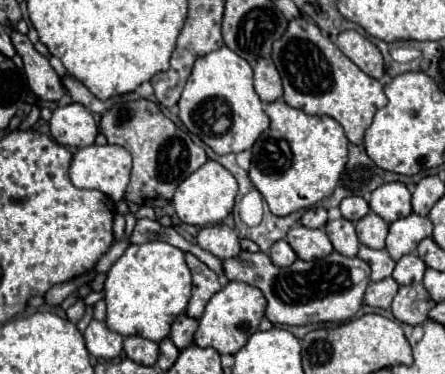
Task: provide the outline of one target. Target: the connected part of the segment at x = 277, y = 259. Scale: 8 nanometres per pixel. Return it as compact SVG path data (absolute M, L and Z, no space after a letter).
M278 240L270 248L270 258L276 266L290 266L296 260L296 254L286 240Z

